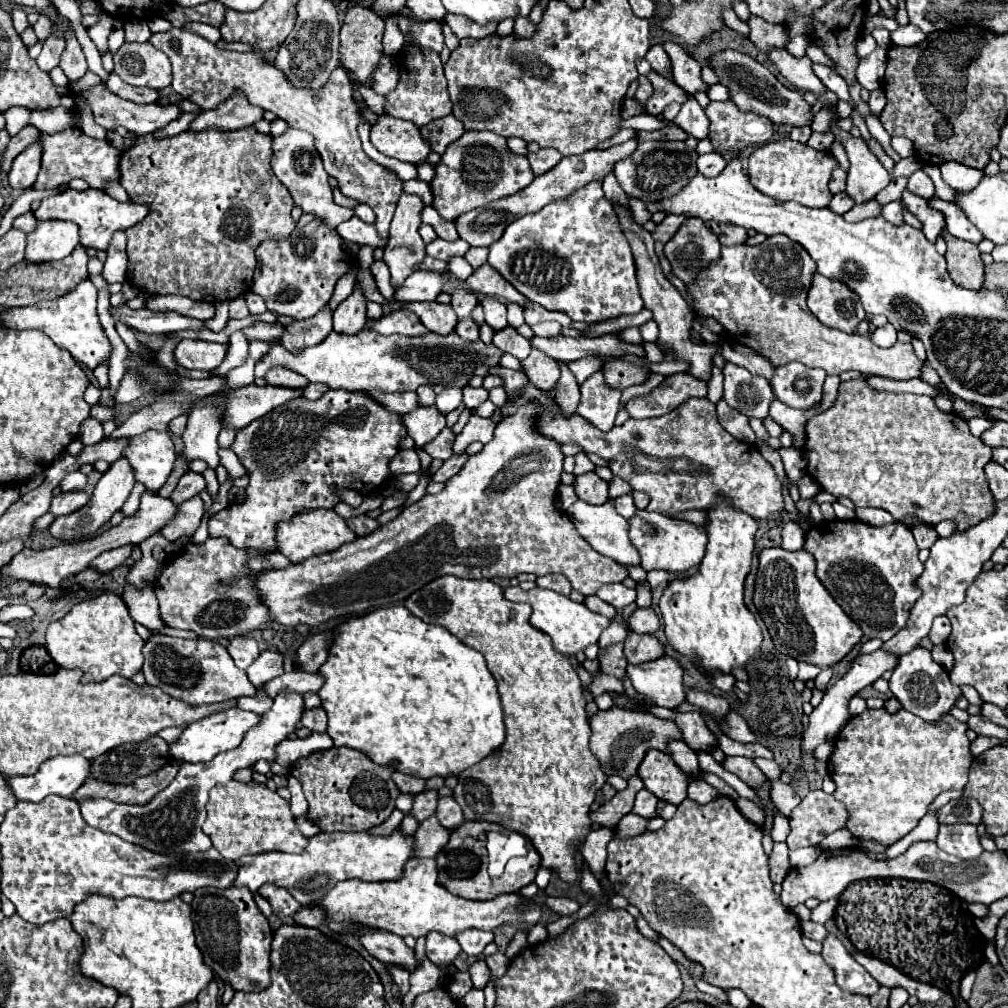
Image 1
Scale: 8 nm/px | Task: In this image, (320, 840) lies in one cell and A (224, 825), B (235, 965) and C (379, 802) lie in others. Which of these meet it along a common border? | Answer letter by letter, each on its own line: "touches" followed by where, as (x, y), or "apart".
A: touches (274, 851)
B: touches (246, 888)
C: touches (344, 831)

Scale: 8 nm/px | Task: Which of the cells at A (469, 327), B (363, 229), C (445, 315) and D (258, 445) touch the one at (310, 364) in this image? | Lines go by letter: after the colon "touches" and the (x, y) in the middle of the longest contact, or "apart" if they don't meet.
A: touches (463, 338)
B: apart
C: touches (441, 334)
D: touches (346, 390)

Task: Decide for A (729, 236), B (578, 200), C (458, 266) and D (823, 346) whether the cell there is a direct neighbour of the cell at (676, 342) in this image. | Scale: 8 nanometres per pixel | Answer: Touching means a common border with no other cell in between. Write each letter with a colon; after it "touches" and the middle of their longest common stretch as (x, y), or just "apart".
A: apart
B: touches (630, 252)
C: apart
D: touches (692, 309)

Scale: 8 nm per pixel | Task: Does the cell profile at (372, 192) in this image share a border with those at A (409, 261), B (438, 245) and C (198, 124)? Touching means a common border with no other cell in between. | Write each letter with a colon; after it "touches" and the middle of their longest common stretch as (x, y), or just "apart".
A: touches (393, 215)
B: apart
C: touches (232, 96)

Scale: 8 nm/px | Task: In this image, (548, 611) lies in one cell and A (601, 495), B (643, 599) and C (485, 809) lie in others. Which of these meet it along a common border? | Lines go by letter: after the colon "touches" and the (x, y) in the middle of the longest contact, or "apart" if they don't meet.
A: apart
B: apart
C: touches (534, 626)

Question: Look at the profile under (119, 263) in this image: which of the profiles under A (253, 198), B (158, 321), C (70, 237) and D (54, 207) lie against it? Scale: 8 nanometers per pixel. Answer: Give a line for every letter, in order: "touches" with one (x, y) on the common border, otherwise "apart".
A: touches (126, 255)
B: apart
C: apart
D: touches (112, 235)

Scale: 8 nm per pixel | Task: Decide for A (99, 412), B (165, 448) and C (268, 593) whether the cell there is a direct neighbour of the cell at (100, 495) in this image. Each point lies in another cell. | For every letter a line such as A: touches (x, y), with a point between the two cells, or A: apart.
A: apart
B: touches (130, 468)
C: apart

